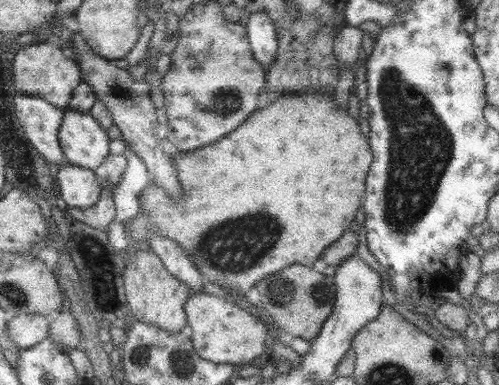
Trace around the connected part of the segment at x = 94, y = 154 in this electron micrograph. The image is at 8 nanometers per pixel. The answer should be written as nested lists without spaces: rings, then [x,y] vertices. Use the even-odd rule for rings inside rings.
[[[68,108],[60,138],[71,164],[96,170],[111,156],[111,137],[92,113]]]

